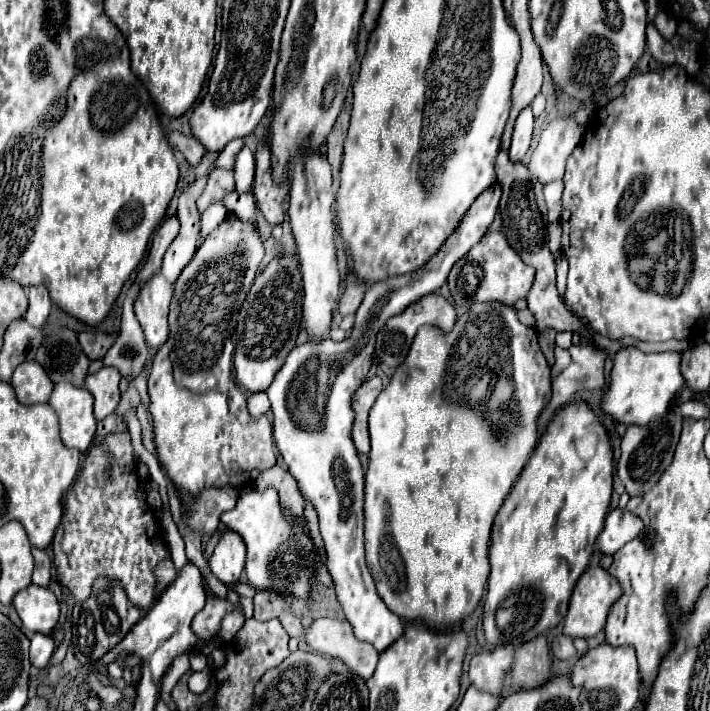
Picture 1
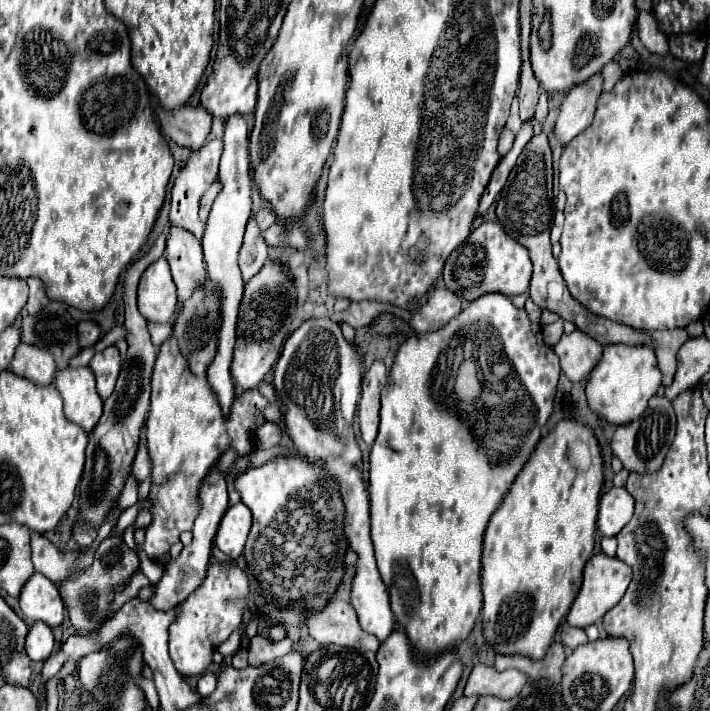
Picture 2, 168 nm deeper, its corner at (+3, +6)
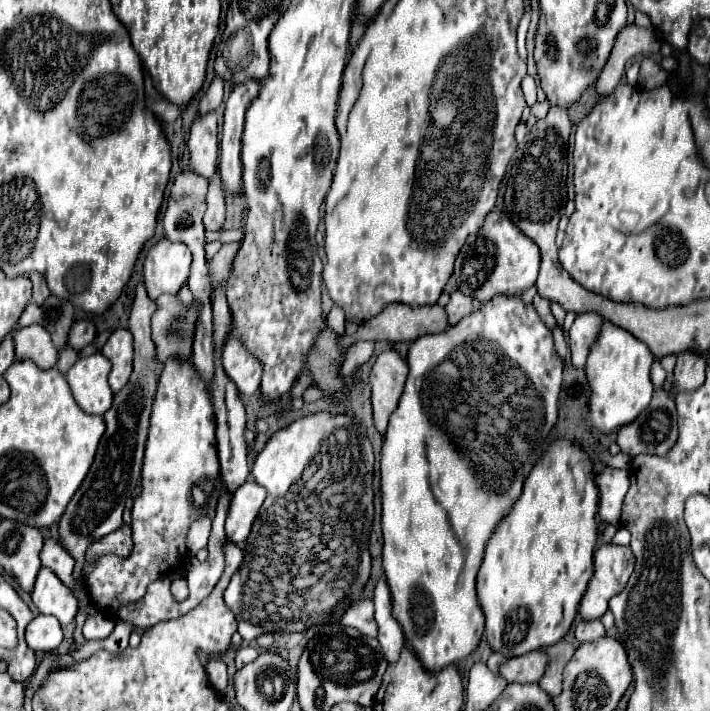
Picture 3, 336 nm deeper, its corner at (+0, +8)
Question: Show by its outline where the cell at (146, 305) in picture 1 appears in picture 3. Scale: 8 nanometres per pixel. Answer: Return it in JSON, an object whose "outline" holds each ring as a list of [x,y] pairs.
{"outline":[[[167,237],[155,243],[143,265],[145,287],[151,299],[165,293],[177,293],[189,279],[191,251],[181,241],[169,241]]]}

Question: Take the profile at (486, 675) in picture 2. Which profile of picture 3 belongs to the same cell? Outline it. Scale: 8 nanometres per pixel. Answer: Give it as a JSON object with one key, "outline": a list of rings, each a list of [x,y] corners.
{"outline":[[[545,649],[525,653],[521,657],[509,659],[505,665],[501,665],[501,675],[509,683],[537,683],[543,677],[543,671],[547,667],[547,653]]]}

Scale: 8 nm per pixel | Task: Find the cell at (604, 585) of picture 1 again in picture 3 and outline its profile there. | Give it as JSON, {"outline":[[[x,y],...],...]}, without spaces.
{"outline":[[[603,543],[595,551],[595,575],[589,581],[585,597],[579,605],[579,615],[587,621],[601,619],[609,609],[609,599],[615,597],[627,585],[633,573],[635,557],[631,547],[619,547]]]}

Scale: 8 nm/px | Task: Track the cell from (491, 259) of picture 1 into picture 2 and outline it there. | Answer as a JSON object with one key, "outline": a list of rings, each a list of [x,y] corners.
{"outline":[[[482,221],[468,235],[468,239],[460,247],[456,247],[456,251],[452,251],[442,271],[446,287],[462,301],[474,301],[486,293],[502,293],[506,297],[526,293],[530,285],[530,275],[532,263],[528,249],[508,237],[496,221]]]}

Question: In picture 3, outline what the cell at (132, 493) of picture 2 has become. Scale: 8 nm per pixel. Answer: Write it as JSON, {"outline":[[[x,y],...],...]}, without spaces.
{"outline":[[[47,539],[45,547],[41,551],[41,563],[43,567],[49,567],[67,587],[73,589],[73,567],[75,559],[69,555],[69,551],[55,539]]]}

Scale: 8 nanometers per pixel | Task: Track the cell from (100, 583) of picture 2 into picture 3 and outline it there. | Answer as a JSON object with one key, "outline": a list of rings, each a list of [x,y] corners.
{"outline":[[[121,525],[117,531],[109,533],[107,537],[101,537],[99,541],[95,541],[89,549],[85,559],[95,559],[97,555],[103,553],[115,553],[119,557],[127,557],[127,553],[131,553],[133,549],[133,541],[131,541],[131,527],[129,525]]]}

